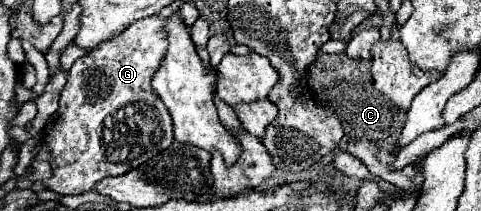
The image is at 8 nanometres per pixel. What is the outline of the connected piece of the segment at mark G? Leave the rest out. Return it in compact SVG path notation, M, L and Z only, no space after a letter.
M144 17L132 23L118 37L112 37L108 43L94 47L94 51L76 59L68 71L68 81L60 93L60 109L46 121L42 131L42 143L50 151L52 177L42 181L42 185L60 195L82 195L94 189L98 181L108 175L124 175L162 153L172 145L172 117L166 111L164 103L154 93L150 79L160 67L160 61L166 51L166 37L162 33L166 19Z

